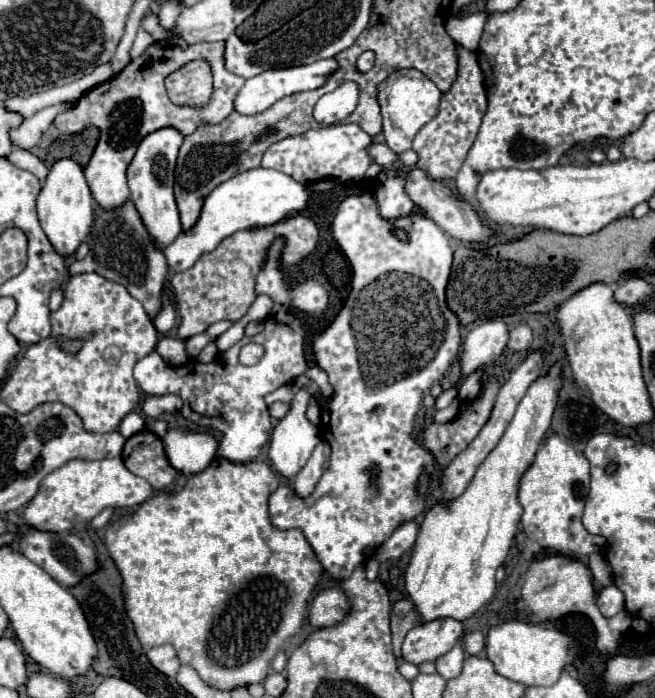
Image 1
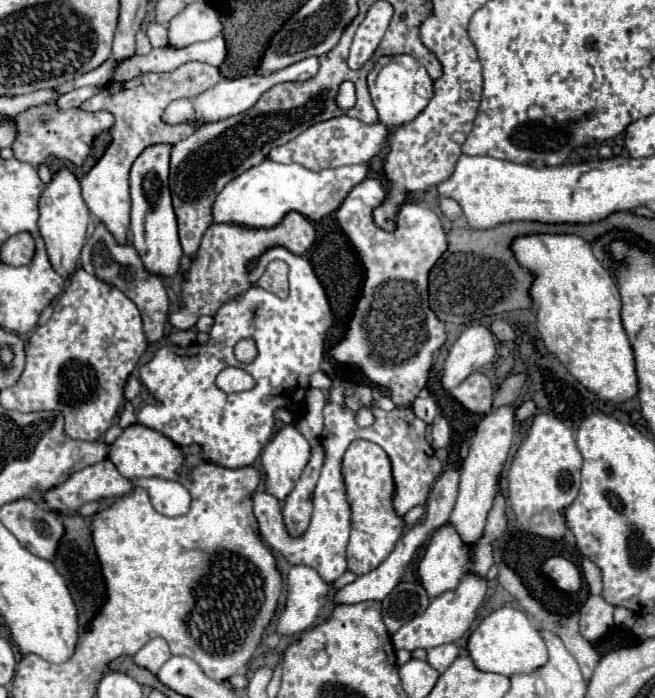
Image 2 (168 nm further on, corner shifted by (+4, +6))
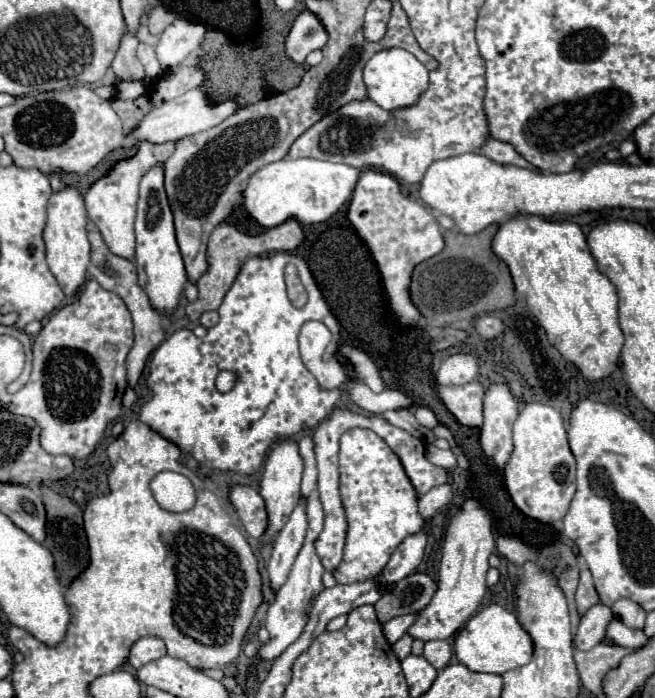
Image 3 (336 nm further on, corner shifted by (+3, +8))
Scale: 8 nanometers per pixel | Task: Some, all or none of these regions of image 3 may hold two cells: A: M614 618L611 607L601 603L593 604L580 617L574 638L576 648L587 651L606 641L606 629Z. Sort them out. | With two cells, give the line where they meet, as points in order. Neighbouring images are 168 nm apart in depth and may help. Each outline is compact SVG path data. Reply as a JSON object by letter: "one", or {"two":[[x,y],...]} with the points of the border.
{"A":"one"}

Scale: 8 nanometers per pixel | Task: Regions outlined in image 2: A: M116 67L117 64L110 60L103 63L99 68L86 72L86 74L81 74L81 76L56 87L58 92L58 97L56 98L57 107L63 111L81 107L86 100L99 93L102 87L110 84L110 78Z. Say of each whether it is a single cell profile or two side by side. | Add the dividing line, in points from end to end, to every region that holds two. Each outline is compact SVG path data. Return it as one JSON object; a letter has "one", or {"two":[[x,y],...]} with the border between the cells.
{"A":{"two":[[101,87],[98,85],[84,85],[58,97]]}}

